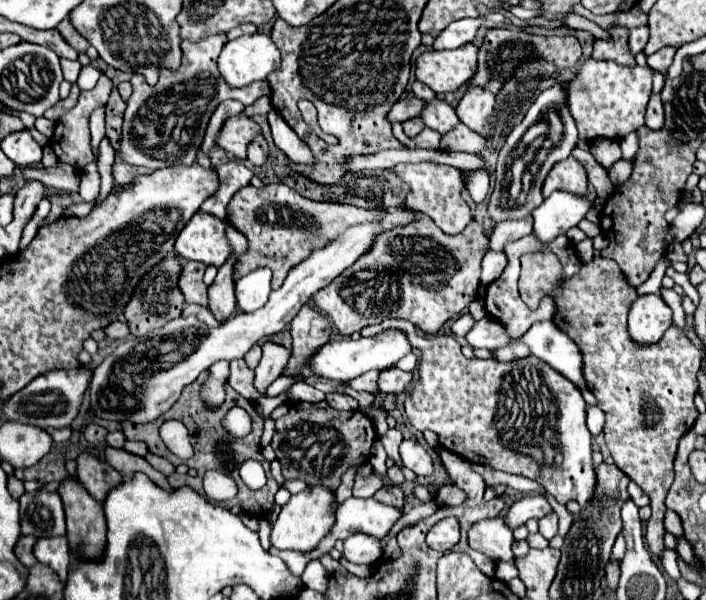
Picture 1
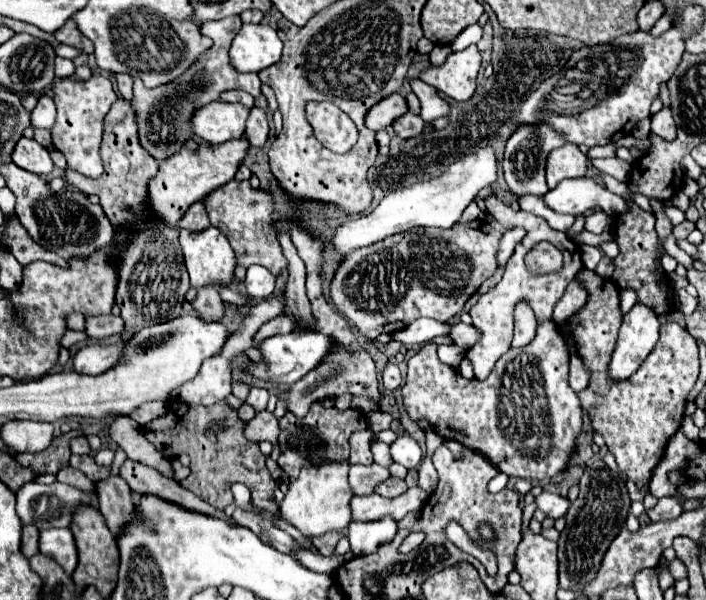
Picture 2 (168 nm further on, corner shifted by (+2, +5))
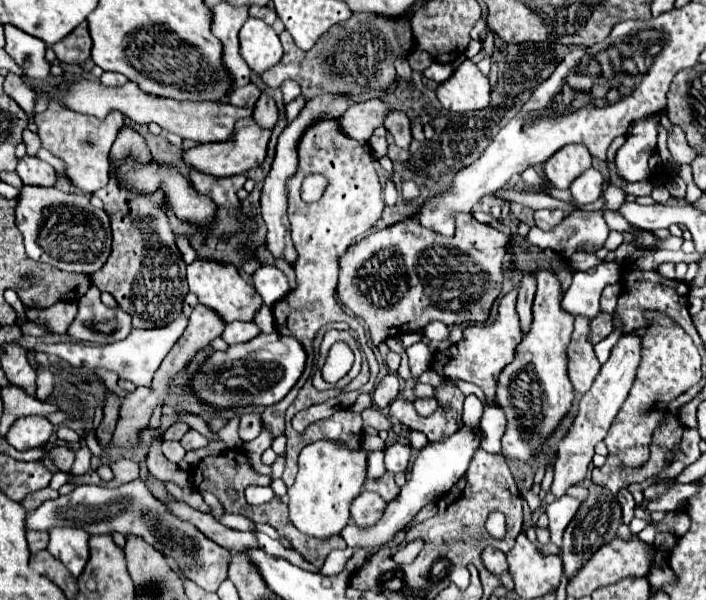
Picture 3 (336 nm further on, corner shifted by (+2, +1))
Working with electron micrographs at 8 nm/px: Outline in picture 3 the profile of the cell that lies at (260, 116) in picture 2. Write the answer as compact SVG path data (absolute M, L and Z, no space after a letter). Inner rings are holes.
M262 93L260 99L254 105L254 115L252 117L260 127L272 129L276 125L276 121L278 121L278 105L274 103L274 99L270 95Z

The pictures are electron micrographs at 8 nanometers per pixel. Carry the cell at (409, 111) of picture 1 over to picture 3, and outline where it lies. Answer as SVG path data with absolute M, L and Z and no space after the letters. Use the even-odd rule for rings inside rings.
M370 99L366 103L356 103L338 119L338 127L344 135L356 141L368 141L372 131L384 123L386 113L390 111L388 103L380 99Z

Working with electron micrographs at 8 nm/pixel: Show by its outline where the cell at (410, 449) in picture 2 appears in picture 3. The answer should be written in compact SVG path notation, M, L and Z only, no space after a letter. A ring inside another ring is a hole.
M400 443L386 447L386 451L384 451L386 453L386 457L384 457L386 469L392 471L392 473L406 471L406 467L410 463L410 451L412 451L410 445L400 445Z

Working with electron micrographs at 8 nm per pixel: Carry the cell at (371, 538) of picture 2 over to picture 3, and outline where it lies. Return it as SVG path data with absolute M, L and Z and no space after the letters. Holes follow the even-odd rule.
M462 425L454 435L440 439L440 441L430 441L414 459L412 469L410 469L410 477L406 481L406 485L400 489L400 495L390 501L384 517L380 519L380 523L376 523L370 529L358 529L358 525L350 523L346 529L342 529L342 537L346 541L348 547L360 547L360 549L368 549L372 551L374 547L384 545L386 541L390 541L398 531L404 529L404 525L408 521L412 521L412 517L428 503L438 501L440 497L444 497L452 485L466 473L476 449L480 447L480 439L482 439L482 431L478 427L468 427Z

